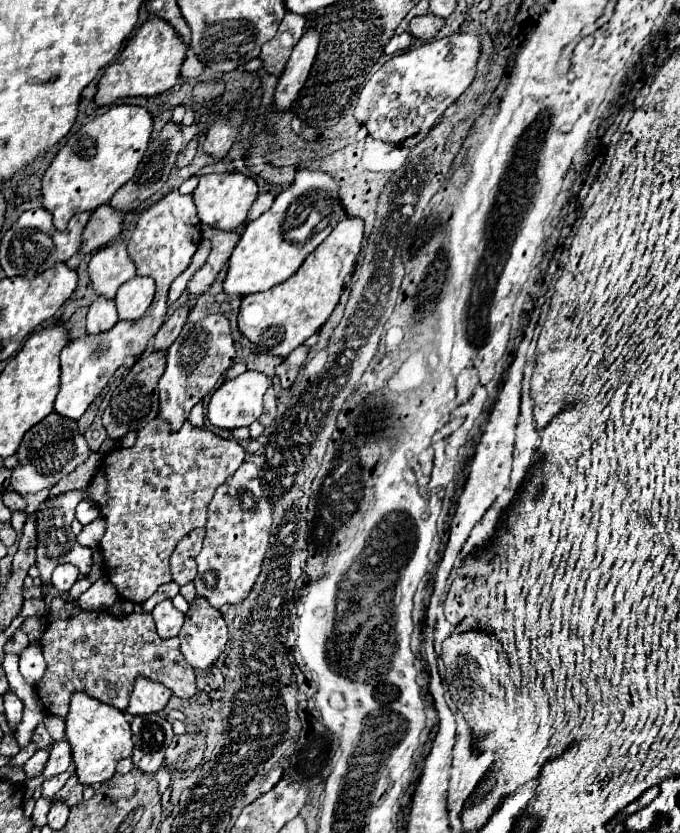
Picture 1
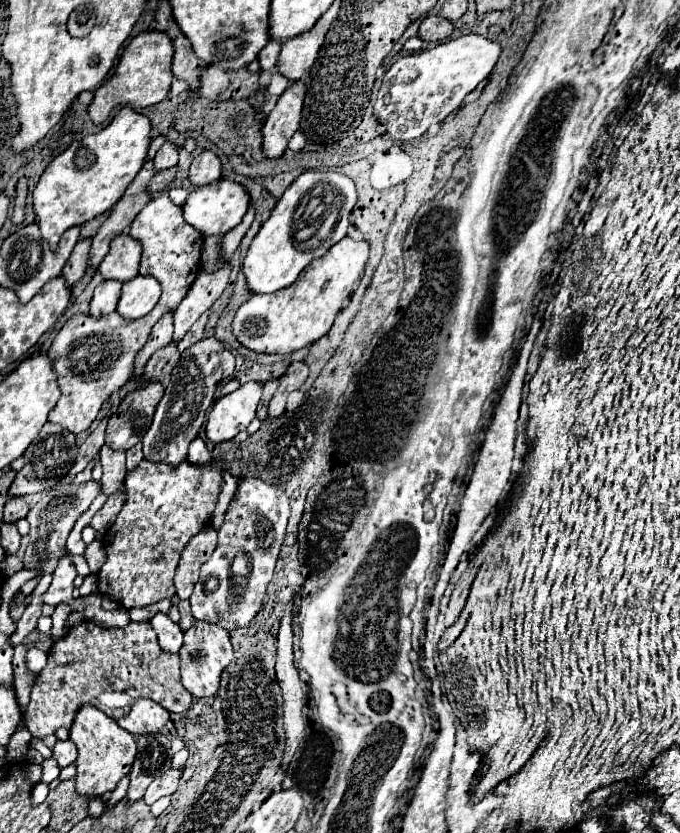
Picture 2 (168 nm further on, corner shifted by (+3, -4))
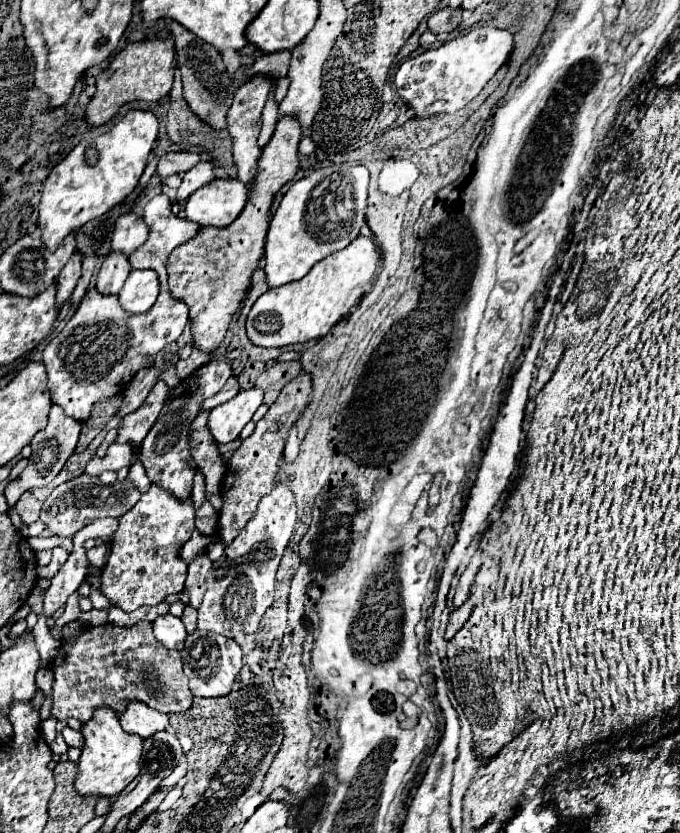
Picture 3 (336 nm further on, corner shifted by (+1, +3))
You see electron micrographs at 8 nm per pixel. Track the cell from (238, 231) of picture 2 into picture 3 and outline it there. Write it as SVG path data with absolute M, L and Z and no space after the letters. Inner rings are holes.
M265 76L249 78L235 92L235 100L227 112L227 130L233 138L233 160L235 160L237 170L239 170L239 180L245 182L249 188L253 186L253 176L257 172L257 160L261 156L261 148L257 146L257 136L261 130L261 110L265 106L269 90L271 90L271 82Z

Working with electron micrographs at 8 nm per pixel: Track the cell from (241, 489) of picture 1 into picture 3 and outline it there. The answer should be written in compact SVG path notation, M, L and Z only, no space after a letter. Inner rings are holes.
M277 482L271 494L261 498L251 522L247 522L235 542L225 548L223 556L213 562L213 570L207 574L207 590L197 610L199 630L235 638L239 632L247 634L259 628L265 610L273 604L275 572L295 526L295 508L295 496L283 482Z

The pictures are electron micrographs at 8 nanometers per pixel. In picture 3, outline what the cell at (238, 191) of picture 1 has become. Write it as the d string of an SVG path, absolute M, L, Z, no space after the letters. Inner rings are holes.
M217 178L187 198L185 216L199 226L229 226L245 208L249 188L231 178Z

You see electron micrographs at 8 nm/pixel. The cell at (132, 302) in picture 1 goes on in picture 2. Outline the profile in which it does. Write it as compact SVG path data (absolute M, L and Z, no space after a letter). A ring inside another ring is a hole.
M137 275L123 285L117 303L117 313L127 319L141 319L155 307L159 295L161 295L161 285L155 277Z

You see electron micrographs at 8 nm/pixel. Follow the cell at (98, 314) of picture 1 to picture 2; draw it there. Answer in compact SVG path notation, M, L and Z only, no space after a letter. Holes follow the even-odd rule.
M101 281L95 287L89 315L101 317L101 315L113 313L115 307L117 307L117 301L119 301L119 293L121 293L121 283L119 281Z

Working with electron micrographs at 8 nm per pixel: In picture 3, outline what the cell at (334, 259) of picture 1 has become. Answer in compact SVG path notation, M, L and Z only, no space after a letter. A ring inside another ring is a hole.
M359 236L341 252L327 256L323 262L317 262L305 278L299 282L289 282L281 288L271 288L257 298L247 316L247 336L255 346L277 348L287 344L299 344L313 338L323 338L333 324L337 324L357 300L367 292L381 254L377 244Z

